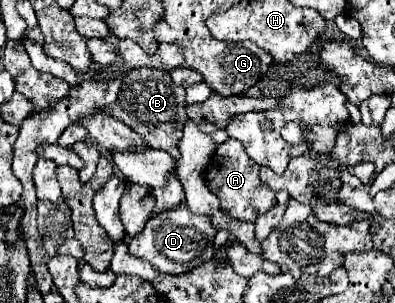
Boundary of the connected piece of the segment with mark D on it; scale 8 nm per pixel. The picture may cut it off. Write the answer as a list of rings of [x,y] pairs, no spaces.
[[[180,205],[168,213],[160,213],[158,217],[152,217],[138,237],[126,237],[124,241],[128,243],[132,255],[150,261],[156,269],[164,273],[180,275],[212,259],[214,235],[216,235],[216,227],[212,225],[210,217],[194,215],[186,205]]]

